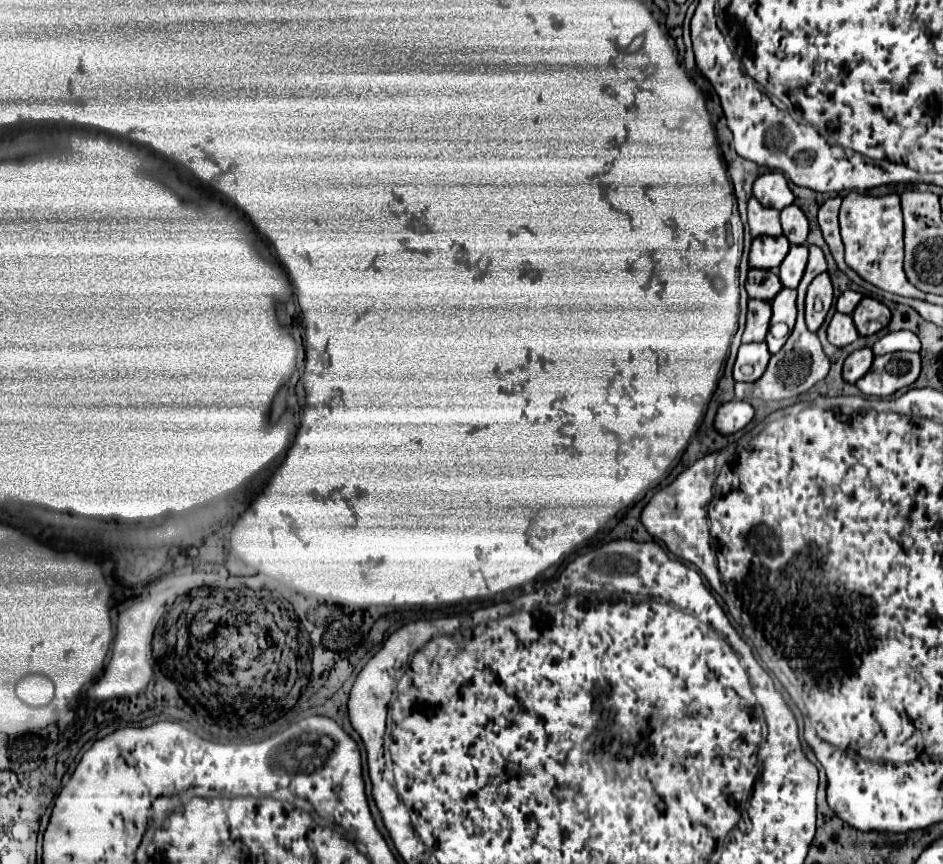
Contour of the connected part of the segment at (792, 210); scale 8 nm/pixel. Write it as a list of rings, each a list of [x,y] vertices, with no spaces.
[[[789,205],[781,211],[781,225],[783,225],[783,235],[795,243],[795,245],[803,245],[807,239],[807,217],[805,213],[797,207],[797,205]]]

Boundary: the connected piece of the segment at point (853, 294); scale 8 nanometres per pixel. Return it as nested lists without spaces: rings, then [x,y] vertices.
[[[847,289],[839,299],[837,299],[837,311],[841,311],[841,313],[853,313],[853,309],[857,307],[857,303],[863,299],[863,295],[861,293],[857,293],[857,291],[851,291],[851,289]]]

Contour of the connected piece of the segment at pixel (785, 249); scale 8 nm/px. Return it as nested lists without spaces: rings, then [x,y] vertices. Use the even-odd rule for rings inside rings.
[[[781,235],[781,237],[757,237],[753,239],[751,245],[751,255],[749,255],[749,265],[757,269],[775,269],[781,265],[785,255],[789,253],[791,243]]]

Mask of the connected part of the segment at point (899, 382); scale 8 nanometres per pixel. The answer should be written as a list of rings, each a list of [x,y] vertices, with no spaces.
[[[887,353],[873,359],[871,369],[855,383],[863,395],[891,397],[903,387],[915,383],[921,371],[919,353]]]

